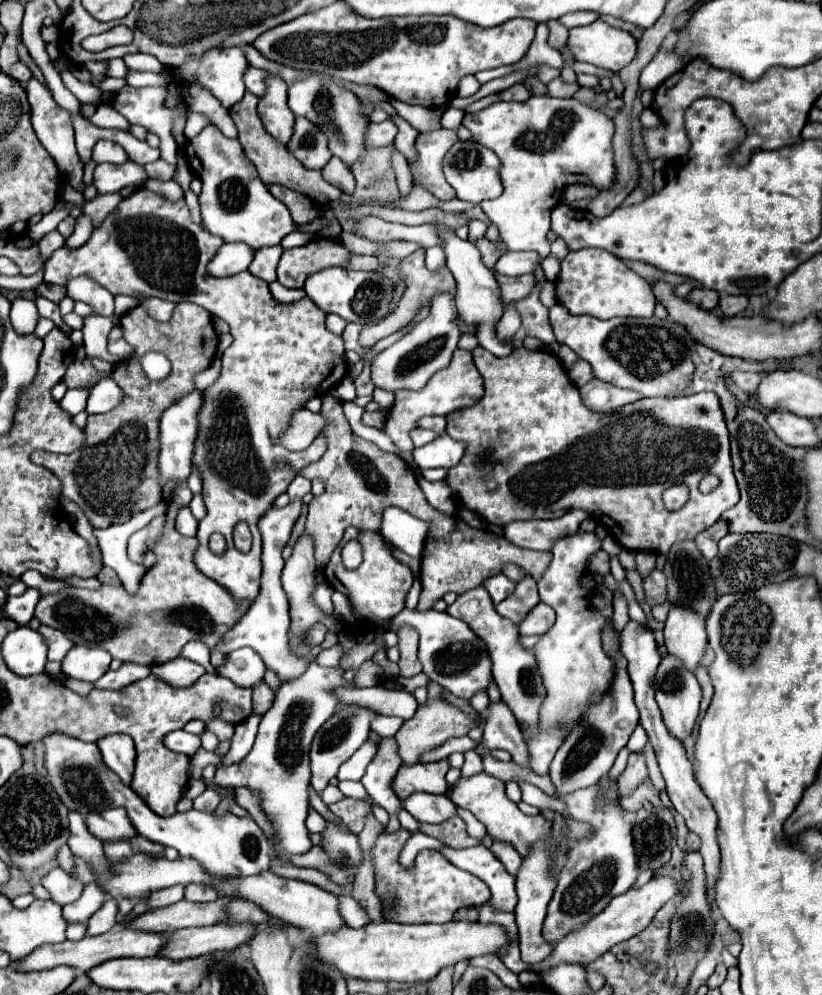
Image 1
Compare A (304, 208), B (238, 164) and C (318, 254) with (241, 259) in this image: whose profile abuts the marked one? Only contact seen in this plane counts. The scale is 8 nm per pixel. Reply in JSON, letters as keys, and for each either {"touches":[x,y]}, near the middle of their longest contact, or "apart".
{"A":"apart","B":{"touches":[241,242]},"C":"apart"}

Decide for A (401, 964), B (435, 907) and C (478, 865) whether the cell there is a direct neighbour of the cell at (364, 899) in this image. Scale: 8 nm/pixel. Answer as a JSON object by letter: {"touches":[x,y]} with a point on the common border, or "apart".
{"A":{"touches":[377,922]},"B":{"touches":[374,890]},"C":"apart"}

